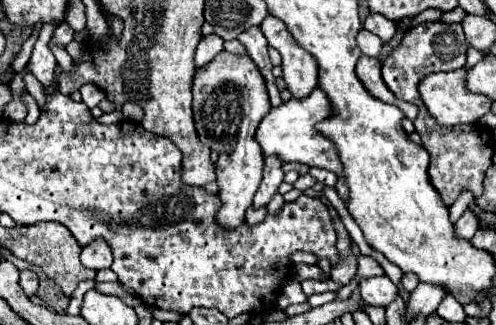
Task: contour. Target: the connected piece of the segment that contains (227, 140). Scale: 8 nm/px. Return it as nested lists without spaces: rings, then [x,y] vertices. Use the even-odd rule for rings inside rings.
[[[219,52],[207,66],[199,68],[193,78],[193,118],[203,144],[219,154],[217,186],[221,206],[217,210],[217,224],[225,230],[235,230],[245,222],[245,212],[261,184],[263,156],[255,144],[255,130],[263,116],[271,110],[267,98],[267,84],[259,68],[247,54]]]

